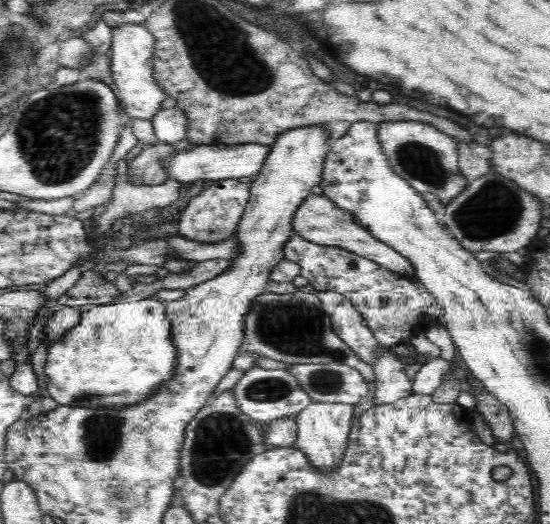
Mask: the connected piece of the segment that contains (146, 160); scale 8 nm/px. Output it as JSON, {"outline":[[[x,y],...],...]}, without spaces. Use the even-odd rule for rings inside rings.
{"outline":[[[171,143],[146,146],[132,160],[128,160],[128,175],[133,185],[162,185],[167,181],[167,171],[160,164],[162,159],[174,157],[180,149]]]}

